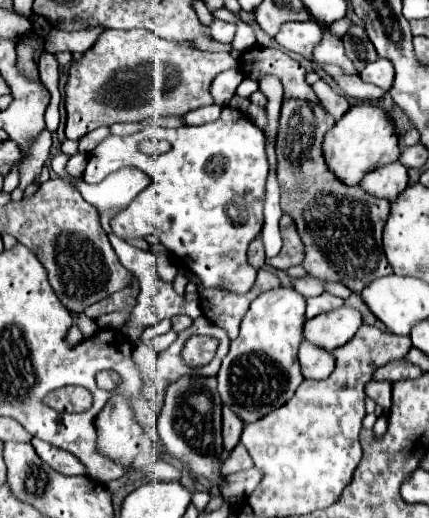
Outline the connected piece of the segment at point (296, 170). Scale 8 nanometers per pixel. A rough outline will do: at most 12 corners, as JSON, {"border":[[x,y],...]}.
{"border":[[250,49],[246,77],[284,85],[276,135],[302,267],[362,293],[392,275],[382,251],[390,201],[326,167],[334,117],[306,67]]}

